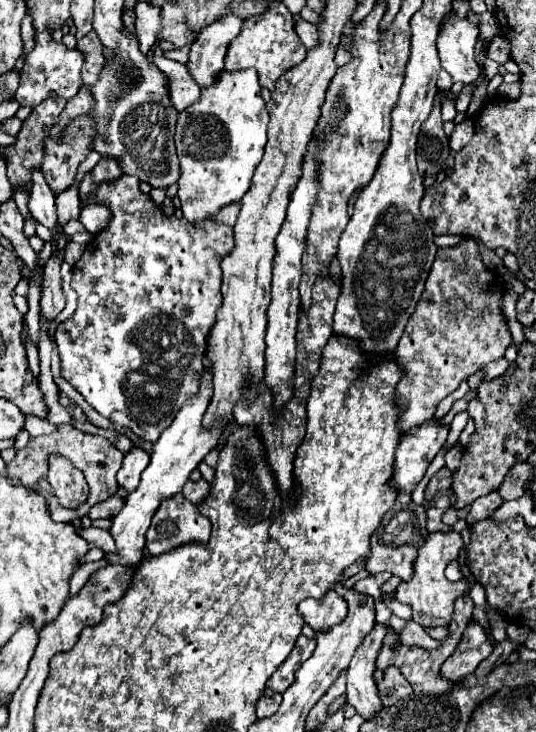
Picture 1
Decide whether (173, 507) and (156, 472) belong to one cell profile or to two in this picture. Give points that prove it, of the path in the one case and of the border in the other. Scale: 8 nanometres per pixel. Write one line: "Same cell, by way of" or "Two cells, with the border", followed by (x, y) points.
Two cells, with the border (146, 552), (146, 534), (150, 529), (153, 517), (160, 507), (161, 501), (182, 493)

